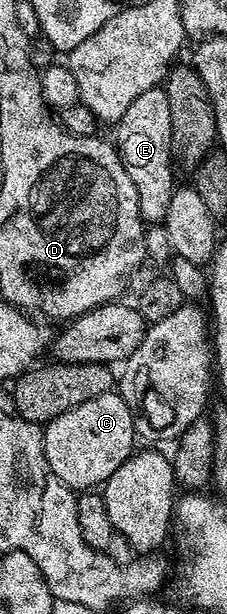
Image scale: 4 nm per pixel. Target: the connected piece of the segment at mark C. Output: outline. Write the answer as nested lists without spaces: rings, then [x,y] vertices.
[[[109,393],[94,397],[90,401],[82,401],[82,405],[54,417],[44,427],[44,452],[48,470],[77,493],[99,488],[112,476],[114,469],[118,469],[118,465],[122,465],[128,456],[133,454],[132,442],[137,442],[137,439],[136,429],[132,425],[132,410],[119,393]]]

